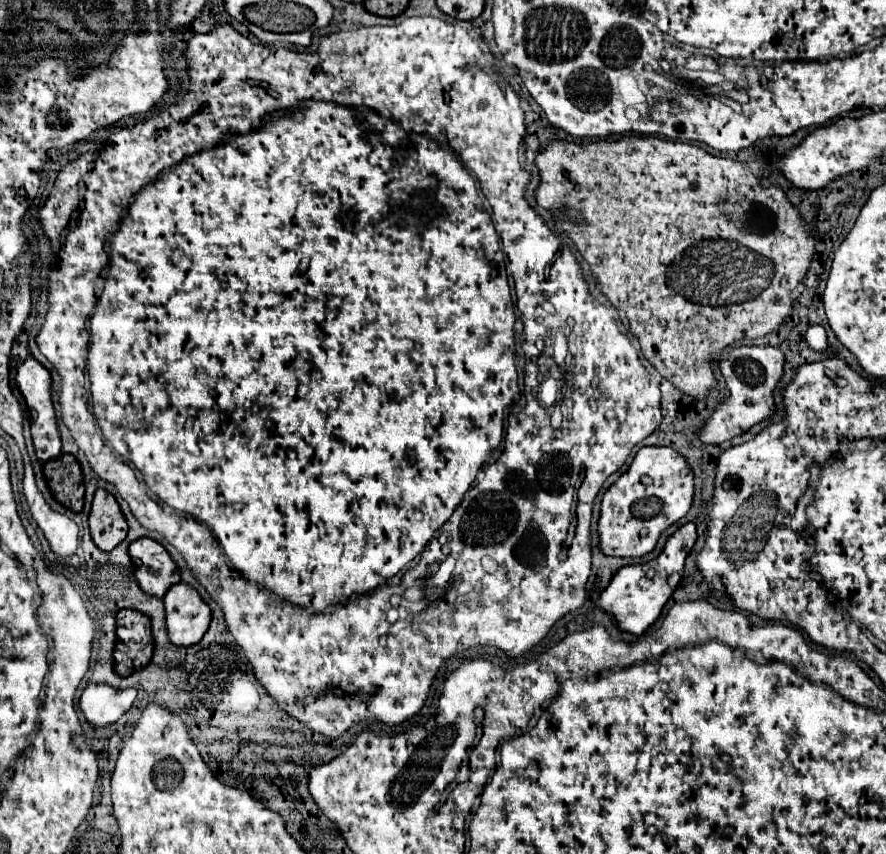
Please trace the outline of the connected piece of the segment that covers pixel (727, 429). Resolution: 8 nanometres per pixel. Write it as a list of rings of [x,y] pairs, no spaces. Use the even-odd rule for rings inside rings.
[[[739,346],[733,348],[727,358],[719,360],[719,370],[725,378],[729,396],[723,398],[723,404],[719,404],[715,412],[701,424],[701,442],[723,444],[727,440],[733,440],[735,436],[745,434],[751,426],[771,416],[775,412],[773,390],[783,374],[783,362],[783,352],[773,346]]]

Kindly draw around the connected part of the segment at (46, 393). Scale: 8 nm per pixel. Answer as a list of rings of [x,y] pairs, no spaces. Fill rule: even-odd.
[[[27,358],[19,366],[15,382],[17,382],[17,388],[23,394],[23,400],[31,414],[31,436],[33,436],[37,460],[43,464],[51,458],[57,458],[61,454],[61,438],[59,438],[59,428],[57,428],[55,410],[53,410],[53,402],[51,402],[51,374],[35,358]]]

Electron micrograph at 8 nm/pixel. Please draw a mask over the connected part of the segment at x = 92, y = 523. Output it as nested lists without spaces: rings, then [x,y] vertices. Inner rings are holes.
[[[97,490],[89,512],[89,530],[95,546],[103,552],[113,550],[127,536],[127,522],[117,500],[107,490]]]

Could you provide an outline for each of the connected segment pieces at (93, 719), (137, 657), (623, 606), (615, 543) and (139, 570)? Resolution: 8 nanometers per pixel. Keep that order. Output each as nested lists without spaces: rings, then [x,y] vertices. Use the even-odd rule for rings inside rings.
[[[87,684],[79,698],[79,708],[91,726],[109,726],[131,708],[135,696],[135,688],[115,690],[107,684]]]
[[[137,610],[117,612],[117,640],[113,650],[115,672],[119,676],[129,676],[151,662],[153,636],[151,620]]]
[[[693,522],[683,524],[673,536],[669,536],[661,554],[657,558],[653,558],[649,564],[647,562],[645,564],[631,564],[631,566],[623,566],[619,572],[615,572],[609,586],[601,592],[601,596],[597,600],[597,608],[611,614],[621,632],[641,636],[659,618],[665,602],[671,598],[673,590],[677,588],[677,584],[683,576],[685,558],[687,558],[689,550],[693,548],[695,540],[697,540],[695,524]],[[647,566],[655,570],[653,578],[647,578]]]
[[[661,446],[641,448],[635,454],[635,460],[627,468],[627,472],[623,472],[603,494],[599,524],[597,524],[601,552],[605,556],[621,556],[621,558],[645,556],[655,548],[661,532],[689,512],[691,502],[693,502],[693,472],[687,460],[681,454],[677,454],[673,448],[661,448]]]
[[[139,538],[131,542],[129,556],[135,566],[137,584],[149,596],[163,598],[165,592],[181,580],[179,570],[167,550],[151,538]]]

